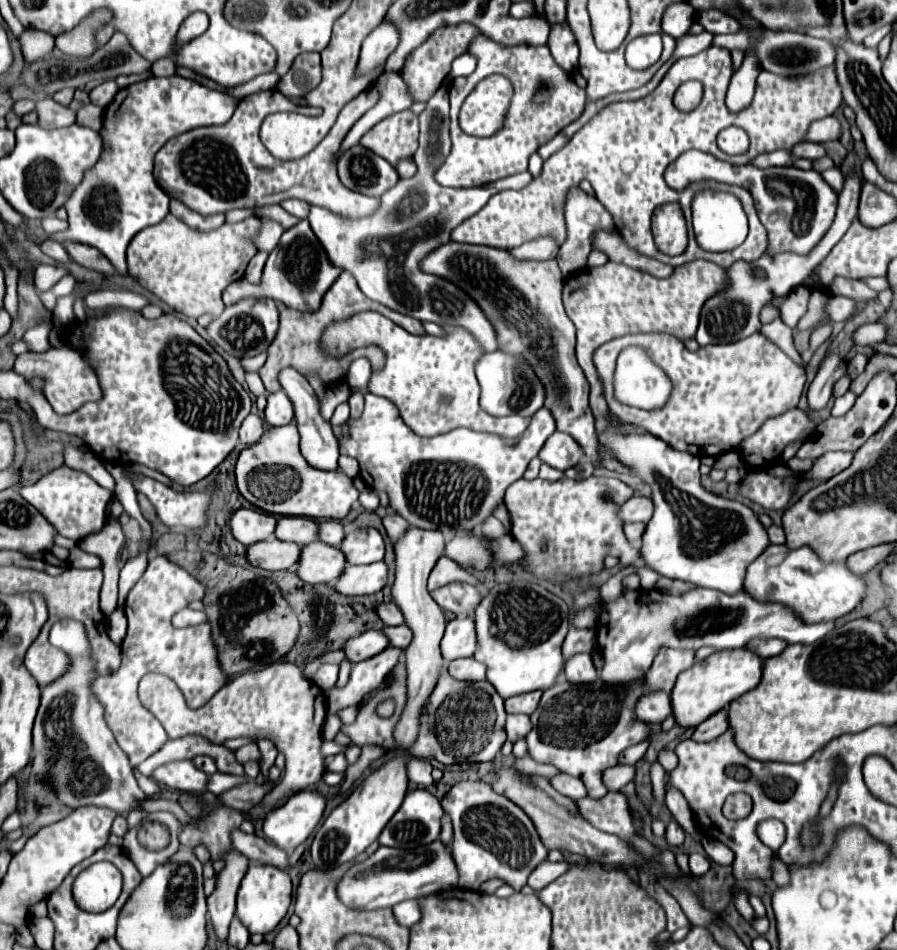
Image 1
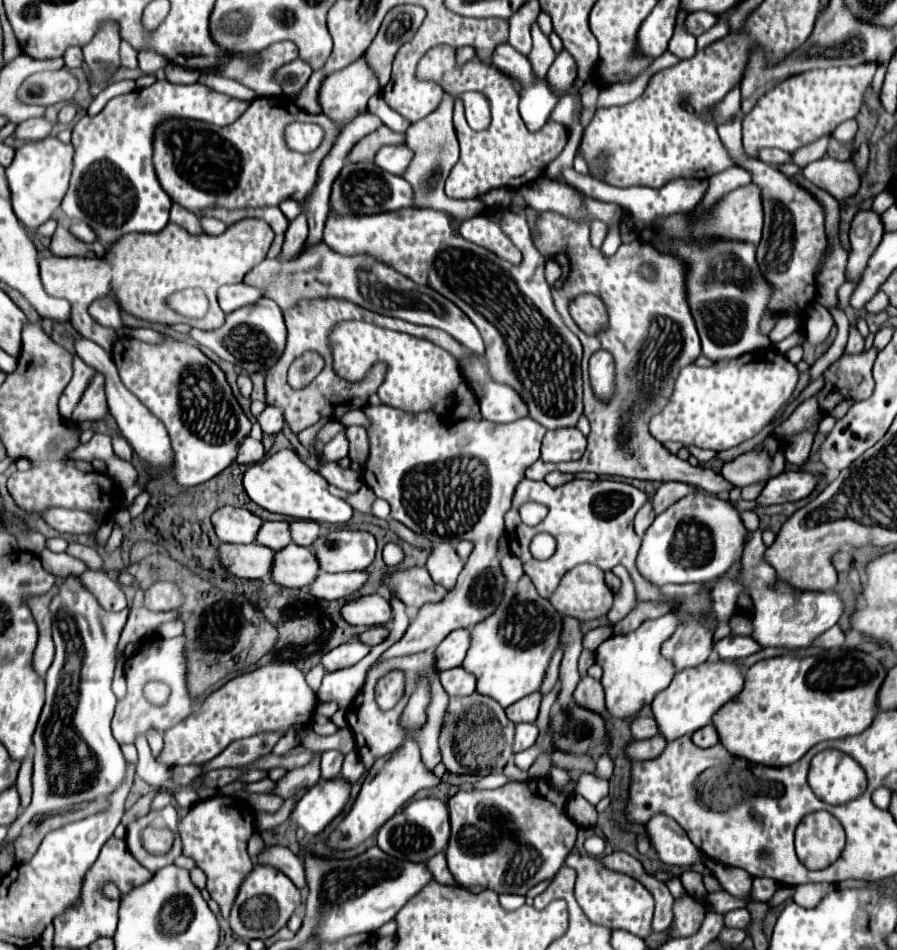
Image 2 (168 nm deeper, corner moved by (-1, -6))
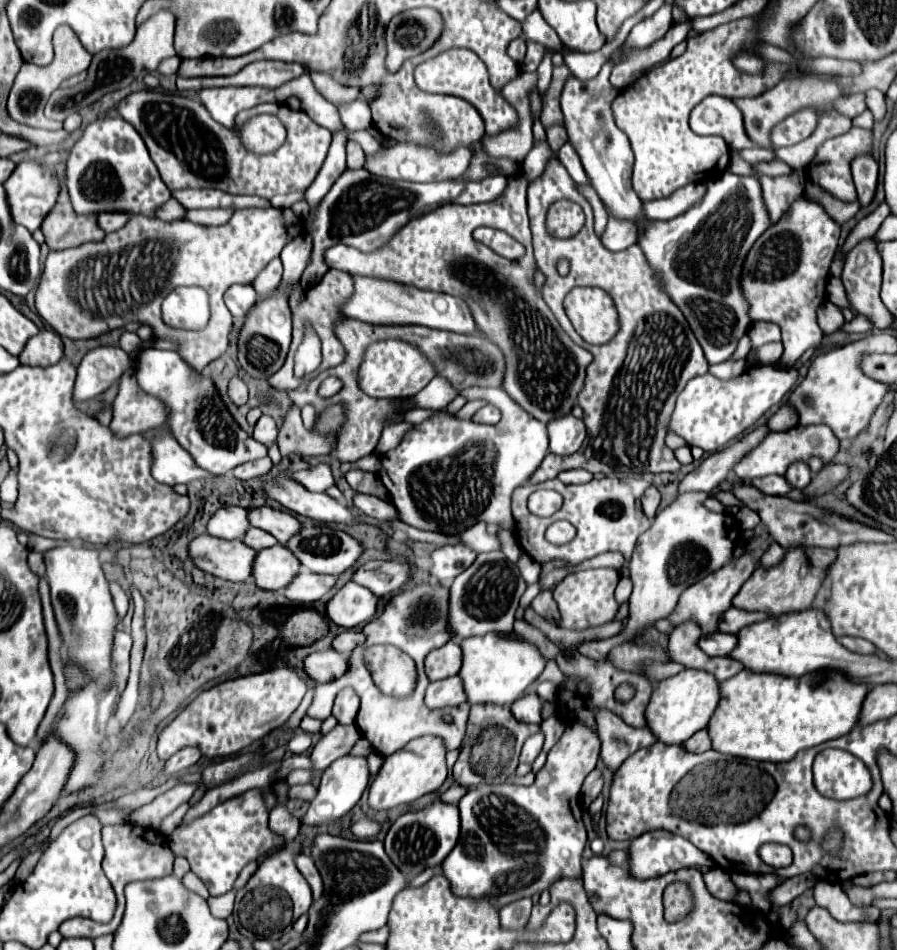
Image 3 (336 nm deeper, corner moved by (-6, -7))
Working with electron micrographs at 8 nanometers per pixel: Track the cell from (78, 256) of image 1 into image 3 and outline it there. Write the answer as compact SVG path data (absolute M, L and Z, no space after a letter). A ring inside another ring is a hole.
M59 162L51 170L61 180L61 194L57 198L55 208L51 208L51 212L47 214L47 218L43 220L43 226L41 226L49 250L65 250L65 248L81 246L91 240L93 242L103 240L105 232L95 222L97 214L75 214L75 210L69 202L67 188L63 186L65 164Z

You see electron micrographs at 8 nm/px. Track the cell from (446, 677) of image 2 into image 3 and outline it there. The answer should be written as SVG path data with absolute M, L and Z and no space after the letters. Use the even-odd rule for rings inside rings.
M451 676L451 678L429 684L429 688L425 692L425 702L431 710L445 708L445 706L459 706L459 704L467 702L467 696L461 686L461 678Z

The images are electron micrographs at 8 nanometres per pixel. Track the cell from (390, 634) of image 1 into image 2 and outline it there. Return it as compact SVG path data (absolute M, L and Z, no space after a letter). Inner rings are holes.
M372 627L372 629L368 629L366 633L360 635L360 639L362 639L366 645L370 645L370 647L386 641L386 637L388 637L388 629L386 629L386 627Z

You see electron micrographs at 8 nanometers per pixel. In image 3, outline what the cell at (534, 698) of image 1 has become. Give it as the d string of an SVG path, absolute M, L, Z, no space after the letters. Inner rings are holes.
M527 694L511 704L511 712L517 722L539 724L541 722L541 698L537 694Z

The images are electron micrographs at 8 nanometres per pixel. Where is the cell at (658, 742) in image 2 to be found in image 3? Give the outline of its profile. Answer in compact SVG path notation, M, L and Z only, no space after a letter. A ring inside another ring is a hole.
M597 710L597 734L601 740L601 760L609 770L617 770L633 752L651 746L657 738L647 726L631 728L609 710Z

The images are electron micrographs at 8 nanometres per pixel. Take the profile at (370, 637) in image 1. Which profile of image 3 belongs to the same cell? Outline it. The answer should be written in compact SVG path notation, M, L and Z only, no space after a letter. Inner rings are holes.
M325 650L325 652L315 652L309 654L303 660L303 670L305 674L315 680L317 684L331 682L333 678L339 678L349 666L349 658L335 652L335 650Z

